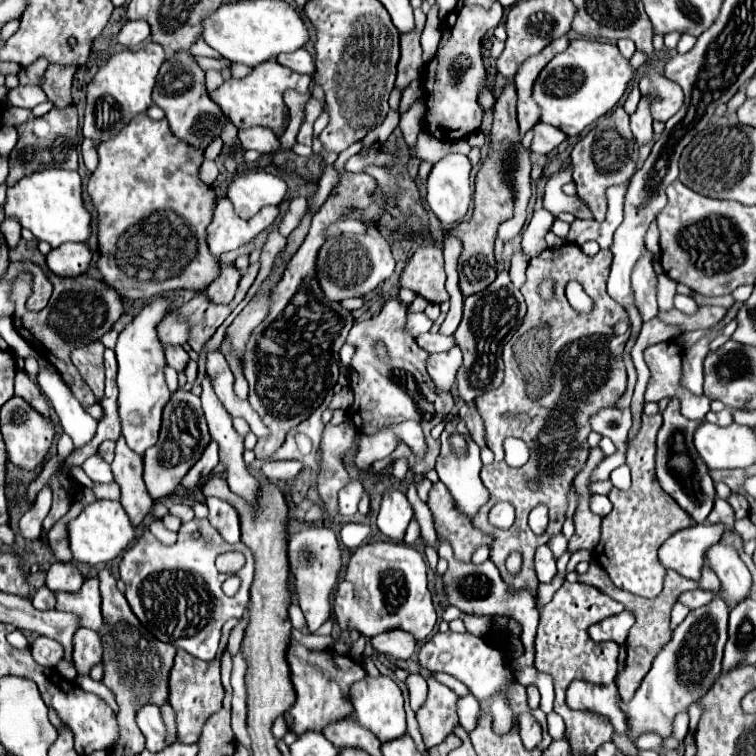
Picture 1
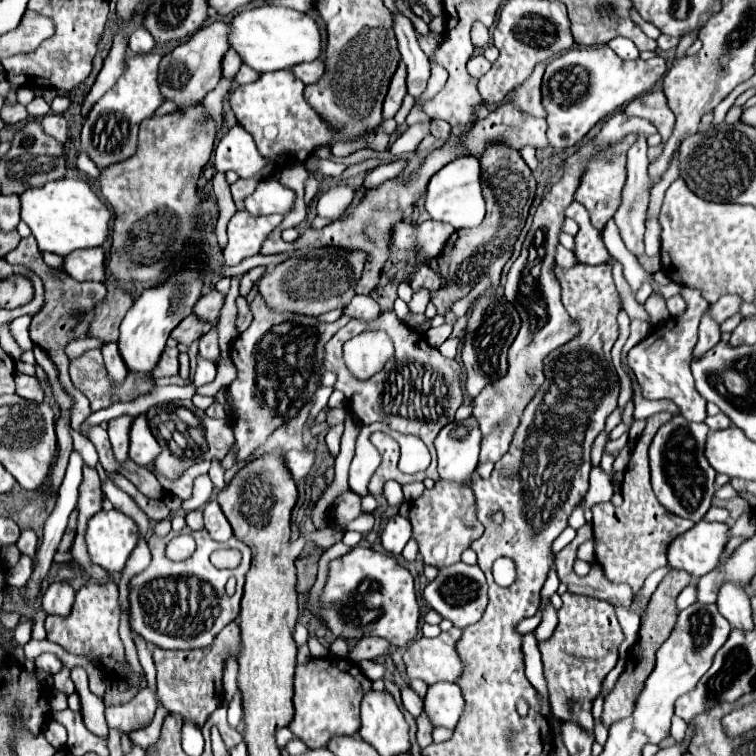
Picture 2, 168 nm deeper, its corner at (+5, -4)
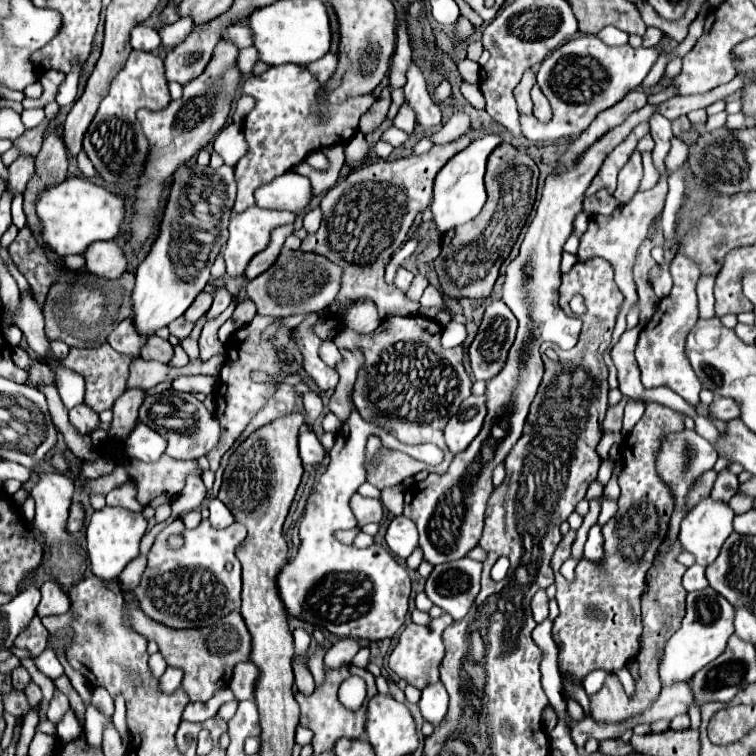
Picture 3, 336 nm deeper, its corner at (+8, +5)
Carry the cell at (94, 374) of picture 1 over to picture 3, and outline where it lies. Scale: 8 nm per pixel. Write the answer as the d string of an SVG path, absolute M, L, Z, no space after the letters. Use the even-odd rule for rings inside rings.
M101 344L97 348L85 348L85 350L71 348L67 358L61 360L63 366L79 372L85 378L85 382L87 382L85 404L97 414L103 410L109 410L113 406L113 402L127 390L127 378L129 378L131 362L133 362L131 356L123 356L123 354L115 352L109 344Z

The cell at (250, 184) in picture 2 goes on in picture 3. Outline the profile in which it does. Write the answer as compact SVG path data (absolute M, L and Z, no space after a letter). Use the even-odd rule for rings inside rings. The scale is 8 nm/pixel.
M297 64L271 66L261 76L251 76L249 80L245 80L241 92L255 98L255 108L245 116L243 122L243 134L249 142L249 152L235 164L235 212L243 212L245 208L253 206L253 190L259 184L267 184L275 176L289 172L293 166L303 162L309 152L347 142L357 132L359 118L371 108L377 98L375 94L369 94L337 106L329 106L315 100L317 90L319 82L309 74L305 66Z

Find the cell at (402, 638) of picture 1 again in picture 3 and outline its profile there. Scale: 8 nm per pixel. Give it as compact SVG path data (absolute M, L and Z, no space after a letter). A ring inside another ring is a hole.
M341 638L337 640L325 654L325 664L329 668L341 668L343 664L351 664L353 656L359 652L361 644L355 638Z

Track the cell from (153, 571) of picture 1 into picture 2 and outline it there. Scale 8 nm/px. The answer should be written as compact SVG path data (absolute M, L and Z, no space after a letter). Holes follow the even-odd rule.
M186 529L186 533L190 533L196 541L196 551L190 559L176 563L164 557L164 547L174 537L174 533L168 533L166 537L150 535L148 545L152 561L140 575L130 581L130 625L150 645L158 645L162 649L196 649L210 645L214 637L224 629L224 625L238 617L244 575L250 569L252 553L250 547L240 539L232 537L226 543L218 543L210 539L206 529ZM220 547L238 549L242 553L242 563L236 569L216 569L208 557ZM228 577L238 579L236 593L232 597L228 597L224 591Z

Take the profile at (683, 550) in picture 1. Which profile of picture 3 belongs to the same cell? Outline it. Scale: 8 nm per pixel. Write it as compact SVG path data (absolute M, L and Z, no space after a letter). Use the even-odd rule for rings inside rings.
M711 498L699 502L681 522L679 544L695 556L695 562L709 566L733 532L733 510Z

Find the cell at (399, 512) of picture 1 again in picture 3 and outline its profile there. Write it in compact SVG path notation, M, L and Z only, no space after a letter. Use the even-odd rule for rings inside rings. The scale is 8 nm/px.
M395 516L387 528L385 534L385 542L389 544L389 548L399 556L399 558L407 558L415 546L417 546L417 528L415 522L407 516Z

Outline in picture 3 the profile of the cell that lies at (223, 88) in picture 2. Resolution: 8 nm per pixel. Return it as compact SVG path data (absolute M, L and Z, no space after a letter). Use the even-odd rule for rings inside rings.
M253 46L241 50L241 52L239 52L239 58L237 58L237 68L239 68L239 72L241 72L245 78L249 78L249 76L251 76L251 68L253 68L253 64L255 64L257 60L259 60L259 58L257 58L257 50L255 50Z

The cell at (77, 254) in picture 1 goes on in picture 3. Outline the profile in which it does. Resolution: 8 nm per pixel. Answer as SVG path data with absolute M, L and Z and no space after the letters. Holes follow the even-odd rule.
M111 240L107 242L95 242L87 248L87 252L81 254L85 258L85 268L89 274L95 274L99 278L117 278L125 272L125 256L121 248Z

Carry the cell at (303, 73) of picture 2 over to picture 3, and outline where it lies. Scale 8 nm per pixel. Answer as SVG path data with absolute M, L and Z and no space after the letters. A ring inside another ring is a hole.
M327 52L327 56L323 56L321 60L307 64L307 70L323 84L335 72L335 66L337 66L337 56L333 52Z

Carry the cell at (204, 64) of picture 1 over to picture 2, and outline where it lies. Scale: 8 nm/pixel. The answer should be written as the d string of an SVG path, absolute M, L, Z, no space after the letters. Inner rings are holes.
M230 49L230 51L226 53L226 57L222 59L222 75L224 75L224 77L234 77L234 75L238 73L240 65L242 65L240 55L238 55L234 49Z

